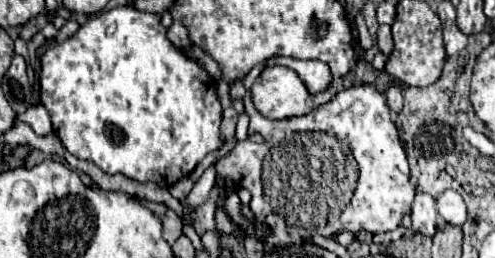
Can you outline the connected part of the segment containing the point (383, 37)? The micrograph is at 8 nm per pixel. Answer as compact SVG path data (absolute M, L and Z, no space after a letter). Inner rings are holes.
M381 26L379 28L379 34L377 34L377 44L381 48L383 54L391 54L393 50L393 38L391 38L391 26Z

